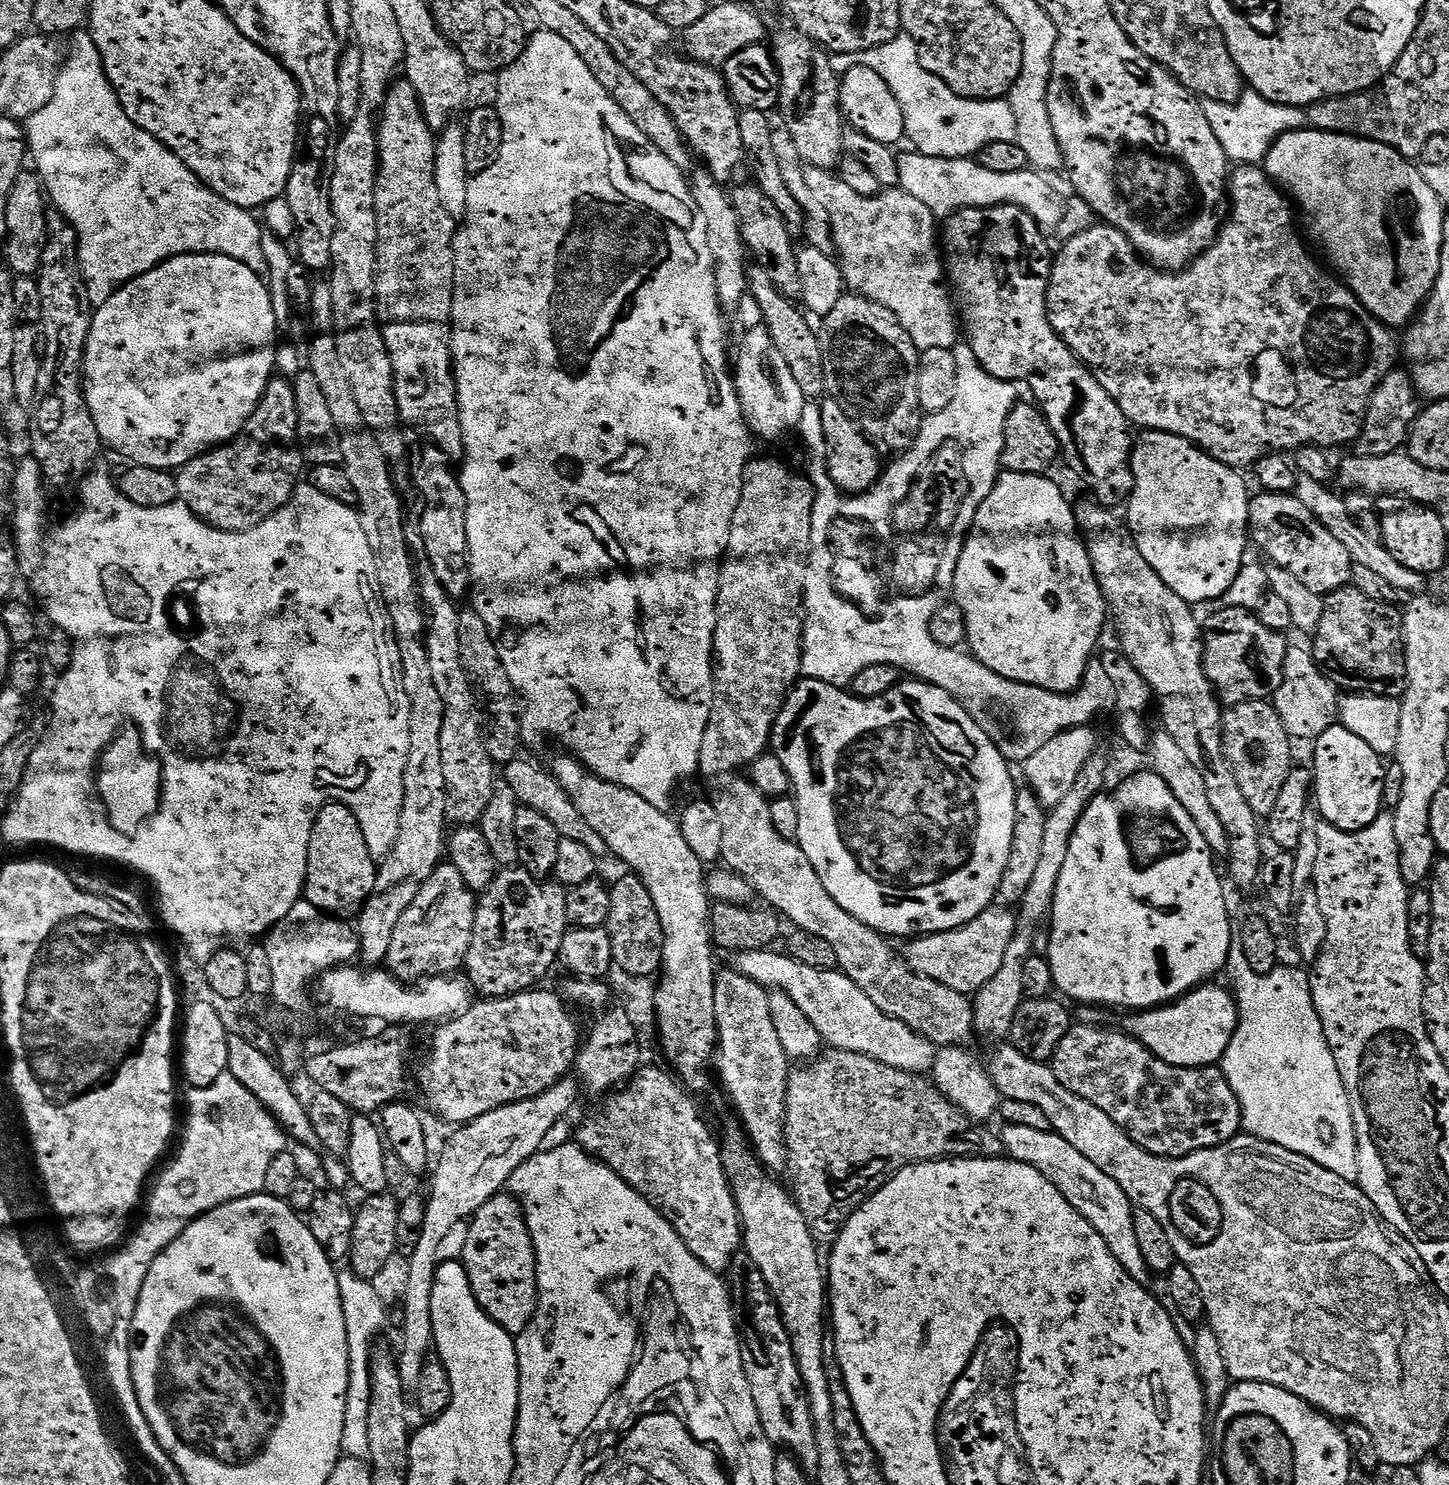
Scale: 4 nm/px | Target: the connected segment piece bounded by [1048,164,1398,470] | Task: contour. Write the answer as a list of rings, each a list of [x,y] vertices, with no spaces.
[[[1254,164],[1233,167],[1226,184],[1230,200],[1230,211],[1220,236],[1187,268],[1170,272],[1157,268],[1143,259],[1136,247],[1128,241],[1126,234],[1109,224],[1097,223],[1097,228],[1088,228],[1077,236],[1072,236],[1060,252],[1055,253],[1052,273],[1048,283],[1048,317],[1050,326],[1066,342],[1071,352],[1094,374],[1096,381],[1118,402],[1122,414],[1129,425],[1140,430],[1169,432],[1186,438],[1191,444],[1203,450],[1210,458],[1228,464],[1237,470],[1255,466],[1263,456],[1292,454],[1296,449],[1315,446],[1332,450],[1335,444],[1351,445],[1360,436],[1368,403],[1380,380],[1393,371],[1398,356],[1398,344],[1392,341],[1387,327],[1381,324],[1372,313],[1366,311],[1362,302],[1352,293],[1347,283],[1335,280],[1328,272],[1316,265],[1316,260],[1304,249],[1296,224],[1292,221],[1292,208],[1289,197],[1278,187],[1275,180]]]

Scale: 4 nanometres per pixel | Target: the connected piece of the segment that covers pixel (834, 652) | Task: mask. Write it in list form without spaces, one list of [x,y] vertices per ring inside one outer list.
[[[819,410],[805,415],[798,425],[799,432],[812,455],[812,465],[806,472],[816,487],[814,517],[828,516],[813,527],[812,551],[808,554],[808,577],[804,587],[804,657],[800,659],[800,666],[809,681],[821,680],[827,684],[848,686],[859,672],[876,668],[879,664],[889,664],[892,668],[901,668],[908,672],[904,674],[911,674],[917,680],[946,690],[969,709],[988,708],[993,704],[1012,719],[1012,728],[1016,731],[1013,740],[1001,739],[998,744],[1004,759],[1009,762],[1027,760],[1063,731],[1091,725],[1092,719],[1107,704],[1109,707],[1112,687],[1099,658],[1093,658],[1088,664],[1076,691],[1051,692],[1002,678],[1002,674],[994,674],[994,670],[960,648],[938,646],[930,634],[930,618],[934,618],[937,610],[946,603],[946,596],[936,590],[929,590],[926,598],[909,609],[884,612],[876,594],[876,582],[880,580],[878,532],[868,532],[868,522],[878,524],[884,532],[884,524],[880,524],[880,520],[872,520],[870,514],[876,493],[869,490],[846,498],[845,493],[828,477],[830,449],[822,430]]]

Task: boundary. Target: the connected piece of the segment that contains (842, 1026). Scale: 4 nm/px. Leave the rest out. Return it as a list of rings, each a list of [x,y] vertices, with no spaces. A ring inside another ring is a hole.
[[[746,950],[734,956],[736,971],[746,974],[754,982],[766,989],[790,994],[794,998],[802,1014],[814,1022],[814,1030],[818,1030],[821,1041],[829,1049],[841,1048],[847,1052],[861,1052],[863,1056],[874,1058],[886,1066],[894,1066],[894,1070],[906,1070],[915,1076],[931,1073],[936,1065],[937,1045],[932,1044],[922,1034],[910,1030],[898,1018],[890,1018],[850,978],[846,973],[831,968],[830,970],[814,970],[814,966],[802,966],[793,956],[781,954],[776,950]]]

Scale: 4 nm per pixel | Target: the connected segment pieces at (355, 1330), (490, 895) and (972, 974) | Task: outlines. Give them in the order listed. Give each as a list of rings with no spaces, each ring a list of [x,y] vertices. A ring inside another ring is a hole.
[[[350,1270],[338,1275],[338,1290],[342,1298],[342,1314],[346,1318],[346,1338],[348,1339],[348,1397],[346,1398],[346,1422],[342,1438],[342,1452],[345,1457],[353,1456],[363,1460],[370,1450],[370,1438],[366,1430],[366,1418],[370,1414],[370,1362],[372,1350],[377,1343],[376,1335],[384,1328],[385,1304],[379,1300],[371,1282],[358,1278]]]
[[[508,866],[497,871],[494,882],[479,897],[470,938],[470,950],[464,959],[466,979],[473,993],[484,998],[516,996],[537,987],[536,984],[552,967],[557,967],[562,938],[568,933],[570,921],[566,910],[568,893],[555,879],[532,876],[525,868]]]
[[[993,906],[961,928],[949,932],[921,934],[909,939],[908,949],[903,949],[902,955],[913,972],[922,974],[926,978],[934,978],[934,982],[942,982],[942,986],[950,986],[950,990],[958,990],[964,996],[971,997],[978,990],[982,990],[982,986],[986,986],[986,982],[990,982],[994,974],[998,974],[1002,958],[1006,958],[1006,946],[1010,946],[1010,938],[1016,933],[1016,921],[1017,917],[1011,911]]]

